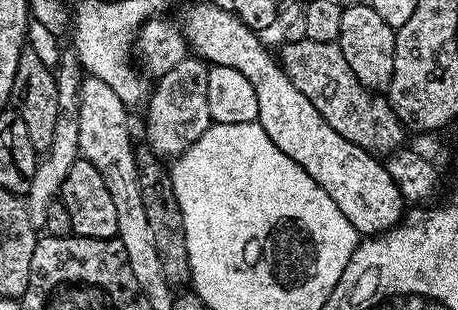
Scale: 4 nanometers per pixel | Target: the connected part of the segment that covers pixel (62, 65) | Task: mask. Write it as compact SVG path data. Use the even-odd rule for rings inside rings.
M66 49L62 52L62 57L58 61L54 71L54 80L58 90L58 116L56 117L56 130L52 137L52 145L39 158L36 177L32 177L32 189L25 195L28 217L32 221L35 229L45 228L48 221L48 205L59 194L60 188L64 185L64 177L68 177L68 169L80 158L78 146L80 145L80 101L78 94L82 88L84 72L82 63L78 59L78 54L73 49Z

